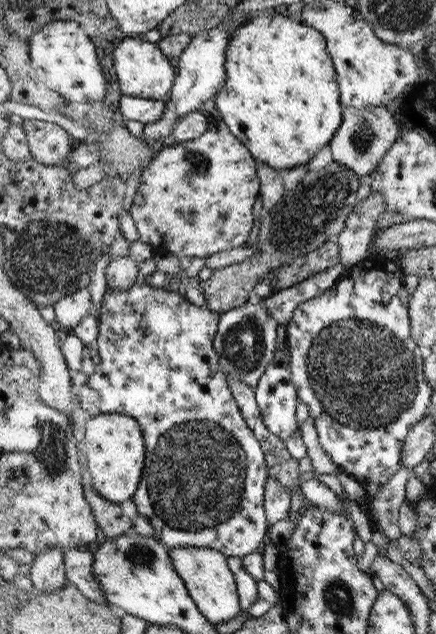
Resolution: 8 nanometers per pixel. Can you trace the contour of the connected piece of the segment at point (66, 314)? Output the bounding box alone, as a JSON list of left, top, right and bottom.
[55,286,93,331]

